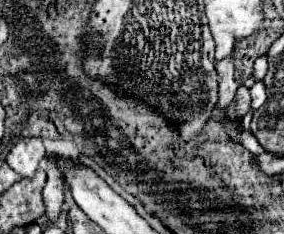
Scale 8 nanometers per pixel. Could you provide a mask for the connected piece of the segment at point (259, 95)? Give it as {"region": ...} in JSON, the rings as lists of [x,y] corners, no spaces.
{"region":[[[257,81],[253,87],[251,87],[251,97],[253,97],[253,105],[251,109],[259,109],[265,101],[267,101],[267,91],[265,91],[265,83],[263,81]]]}

